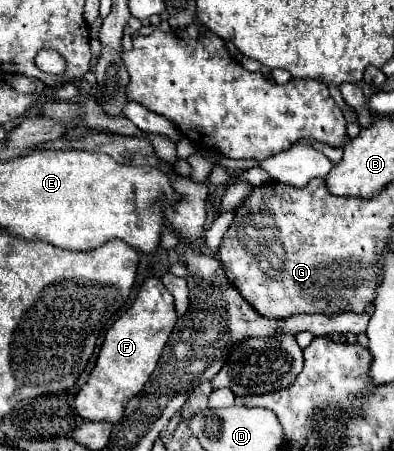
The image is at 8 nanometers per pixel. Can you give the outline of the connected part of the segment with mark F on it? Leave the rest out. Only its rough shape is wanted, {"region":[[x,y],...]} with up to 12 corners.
{"region":[[149,277],[107,331],[75,397],[85,421],[117,423],[177,321]]}

